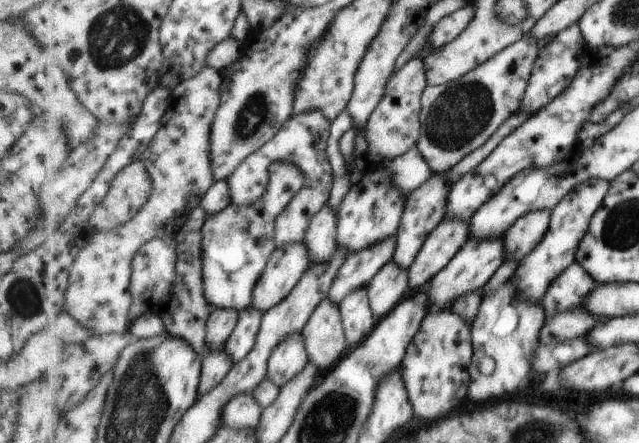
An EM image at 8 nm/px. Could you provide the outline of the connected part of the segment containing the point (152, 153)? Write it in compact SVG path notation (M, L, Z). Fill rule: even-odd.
M206 66L203 67L194 77L188 78L187 80L182 81L180 85L176 86L171 93L168 109L164 114L164 117L161 119L160 129L156 132L155 138L150 142L148 149L144 152L144 157L142 161L146 164L148 171L150 172L152 181L153 181L153 194L151 198L145 203L145 206L140 210L140 213L137 213L129 222L126 222L123 226L114 228L113 230L106 230L103 232L98 232L97 234L87 236L86 244L79 251L76 261L71 269L70 275L70 285L67 289L67 298L65 301L65 309L68 313L74 315L77 320L85 326L87 330L92 330L94 337L108 336L108 335L121 335L121 333L130 331L132 325L131 309L133 307L133 293L131 292L131 277L133 276L133 261L136 257L138 251L142 245L150 240L156 238L163 238L166 236L176 234L186 223L189 223L188 217L192 213L192 209L196 207L201 207L202 200L206 195L206 192L216 183L216 178L213 174L213 165L212 165L212 119L216 115L218 108L221 105L221 85L223 82L223 75L221 71L214 69L213 67Z

